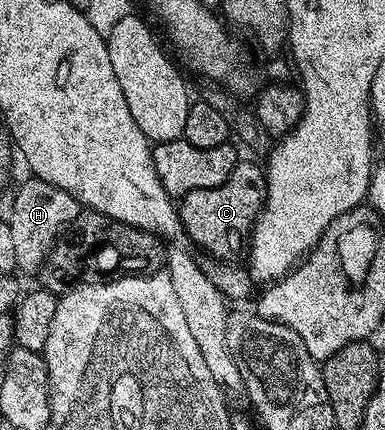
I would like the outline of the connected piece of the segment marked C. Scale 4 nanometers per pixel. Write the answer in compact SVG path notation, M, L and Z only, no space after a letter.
M243 159L238 163L220 186L212 186L208 190L192 190L181 197L178 204L182 232L190 235L210 258L218 262L233 261L238 258L234 256L241 252L243 255L258 215L266 205L266 174L263 165L250 160Z

